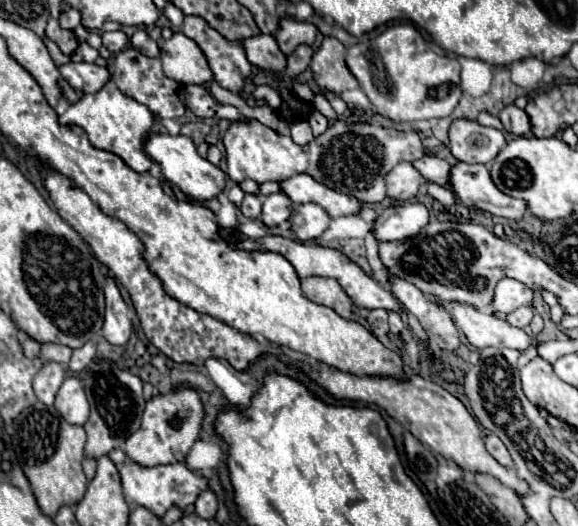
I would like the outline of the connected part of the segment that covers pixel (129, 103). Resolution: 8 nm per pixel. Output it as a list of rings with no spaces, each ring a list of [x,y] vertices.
[[[107,83],[99,93],[95,95],[83,95],[77,103],[73,103],[63,115],[59,115],[59,121],[63,125],[79,125],[85,129],[89,141],[97,149],[111,151],[119,155],[133,171],[149,171],[153,161],[147,157],[143,145],[147,137],[153,133],[153,125],[159,121],[145,105],[137,103],[131,97],[125,97],[115,83]]]

